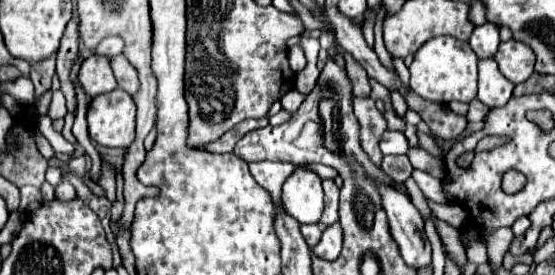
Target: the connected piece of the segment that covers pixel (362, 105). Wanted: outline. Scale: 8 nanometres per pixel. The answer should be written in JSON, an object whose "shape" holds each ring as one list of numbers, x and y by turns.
{"shape":[[354,98,354,114,360,122,360,142,364,146,364,152,372,158,372,162,376,162,376,166,380,166,382,152,378,148,378,142,386,130,386,120,372,98]]}

